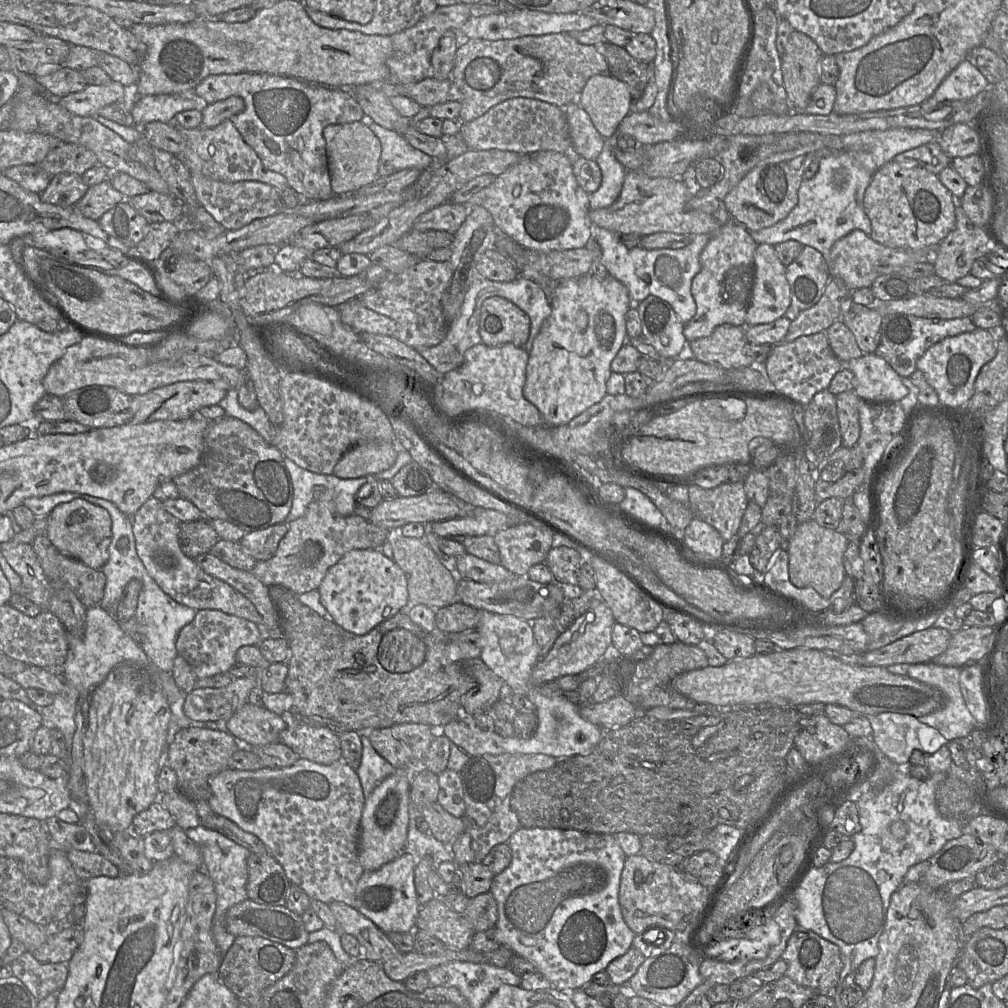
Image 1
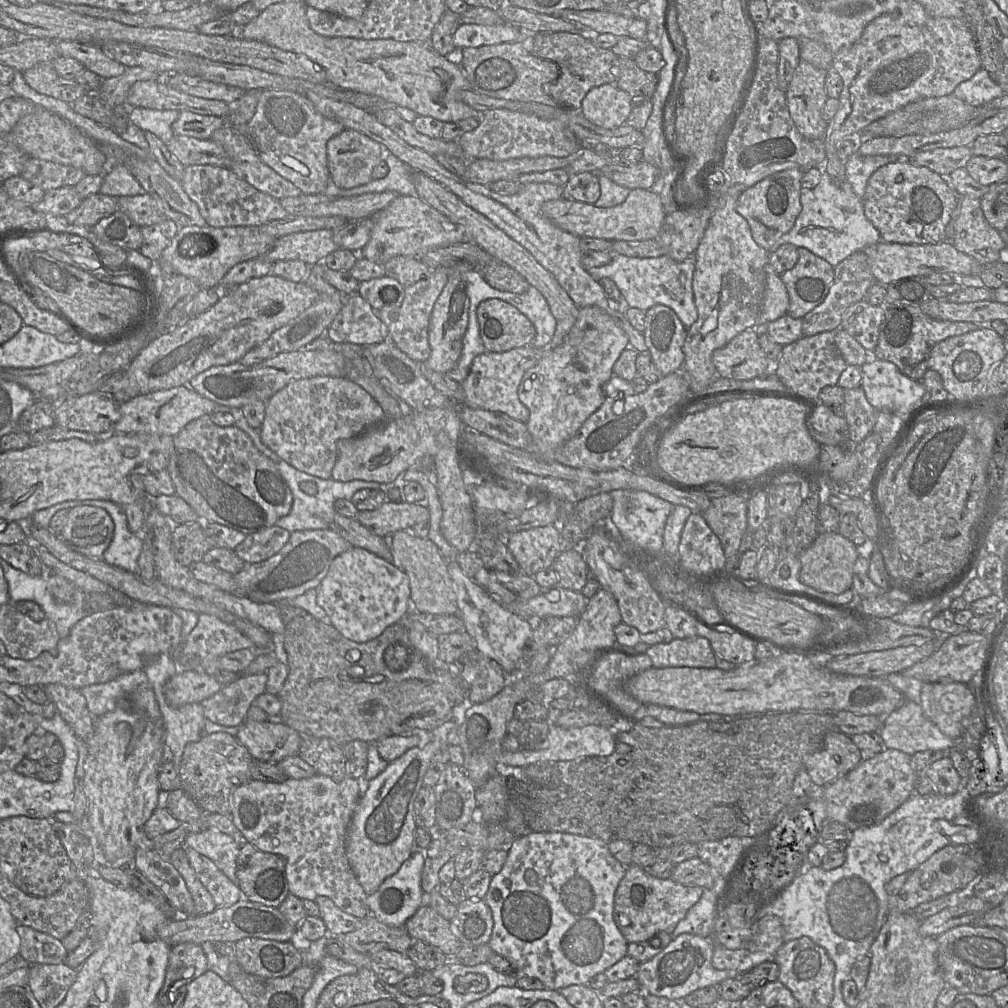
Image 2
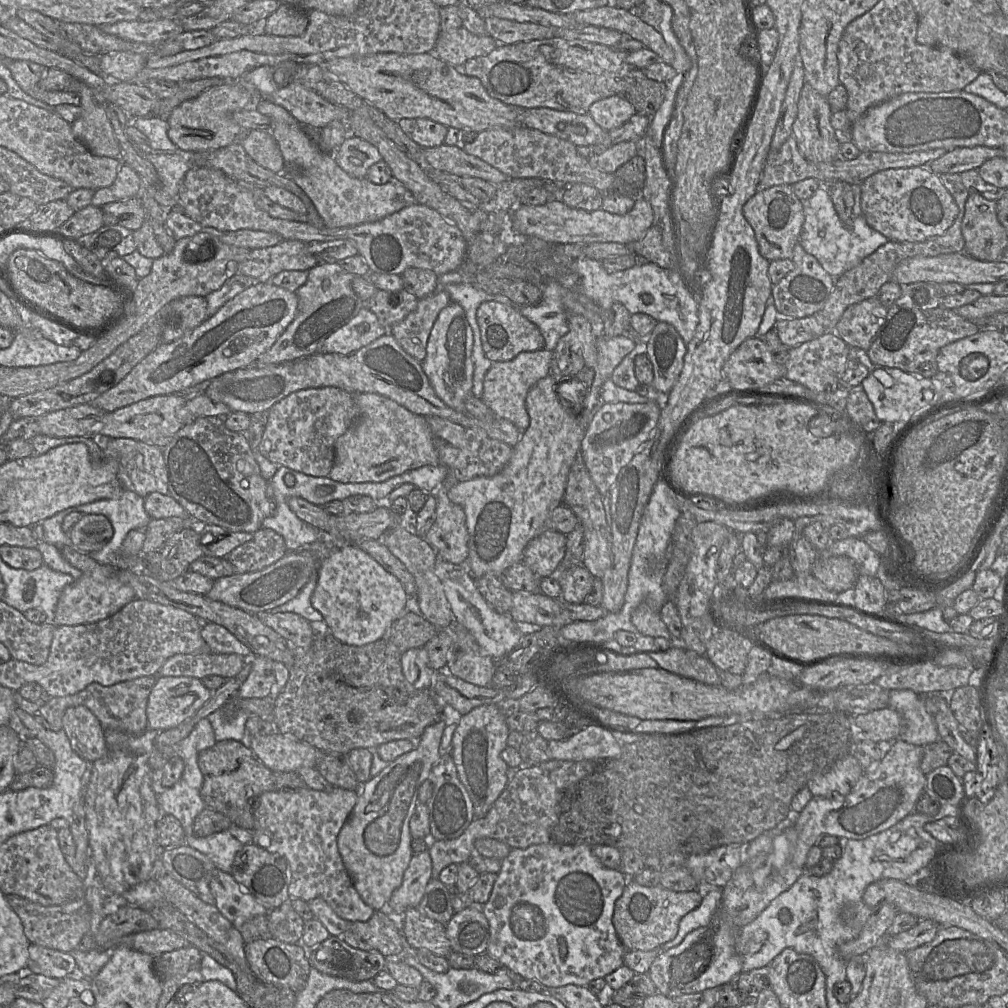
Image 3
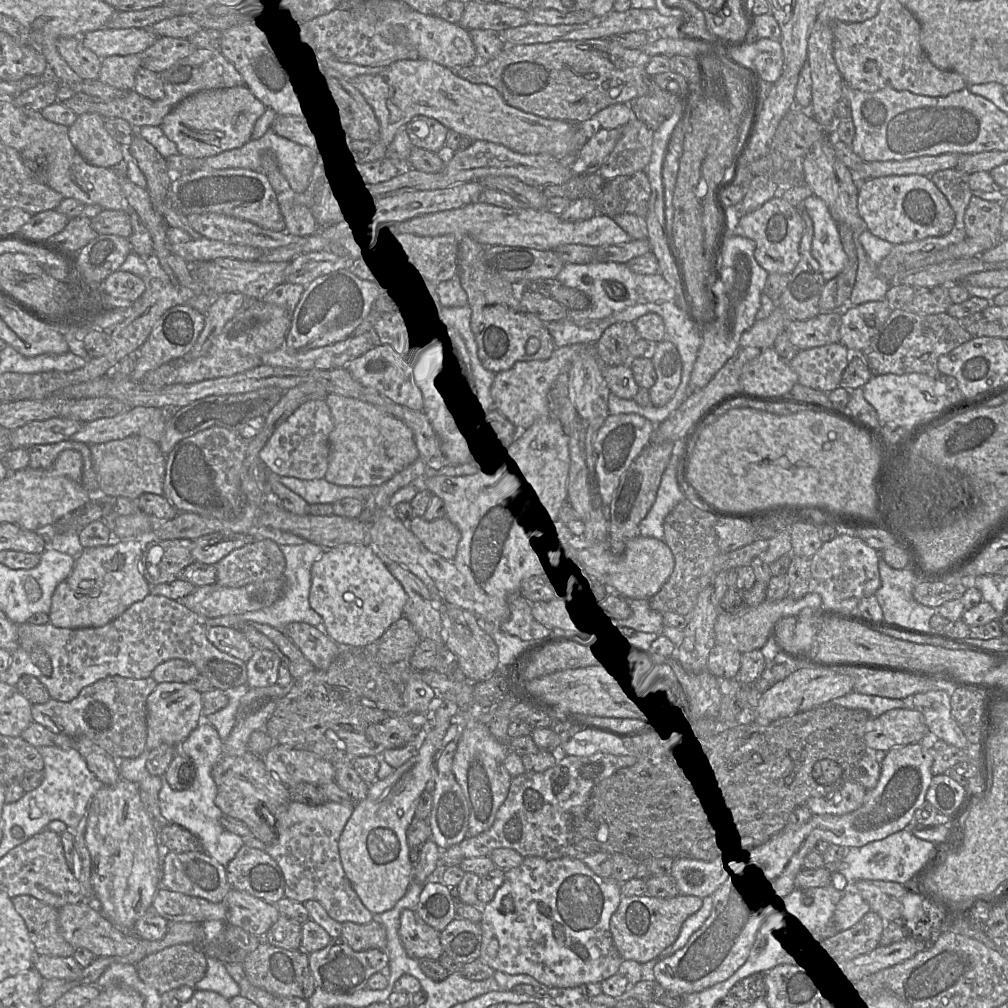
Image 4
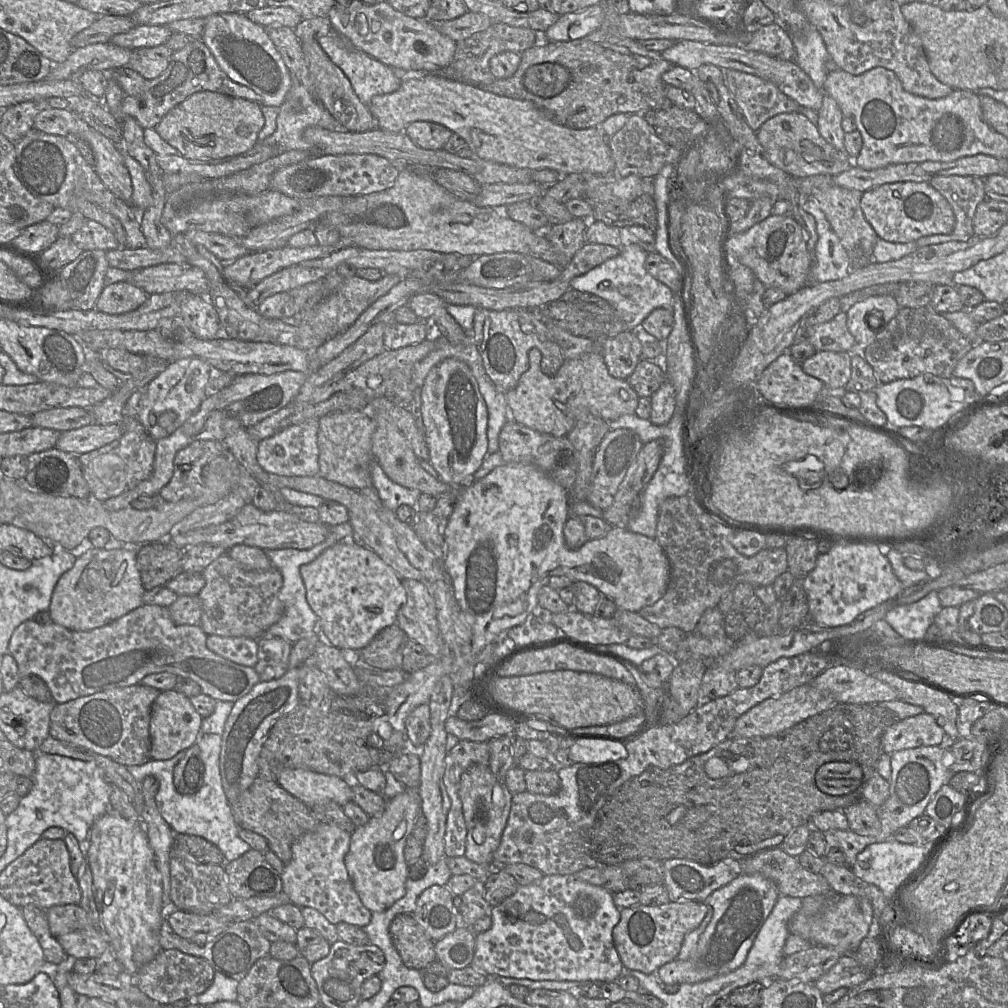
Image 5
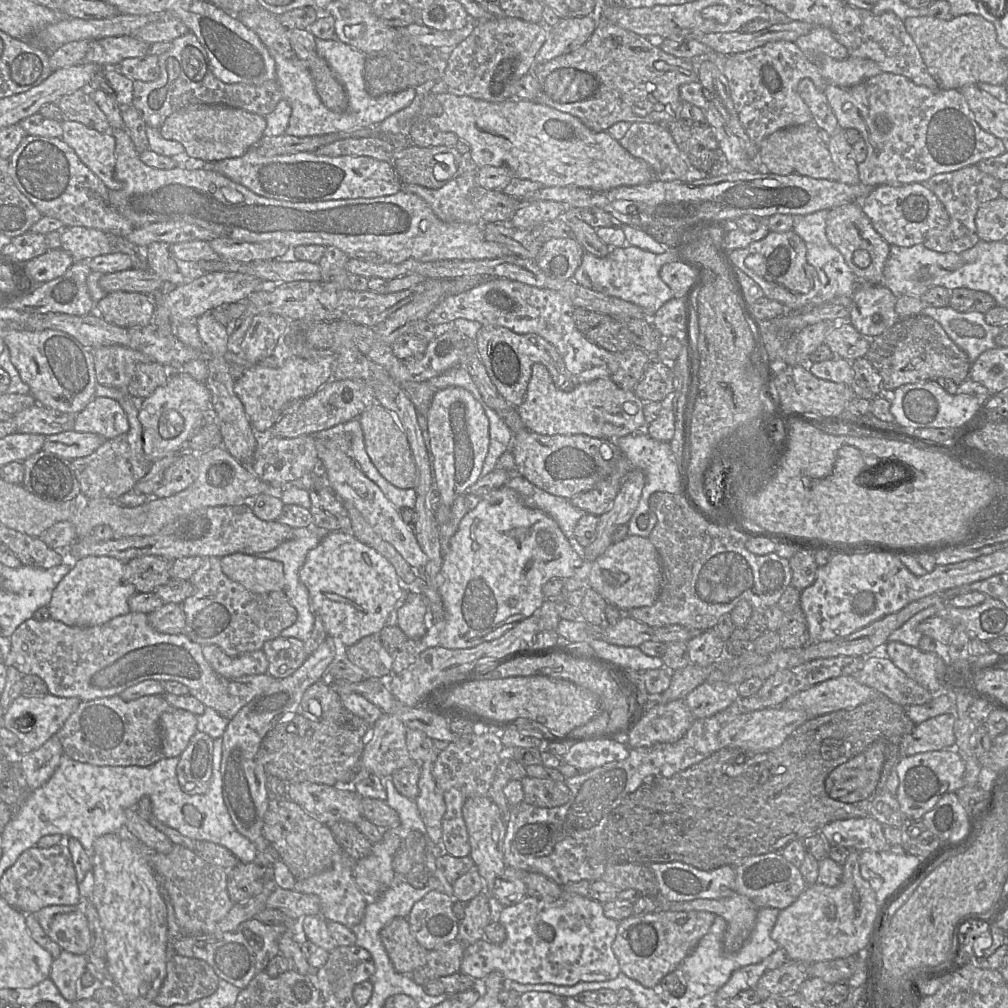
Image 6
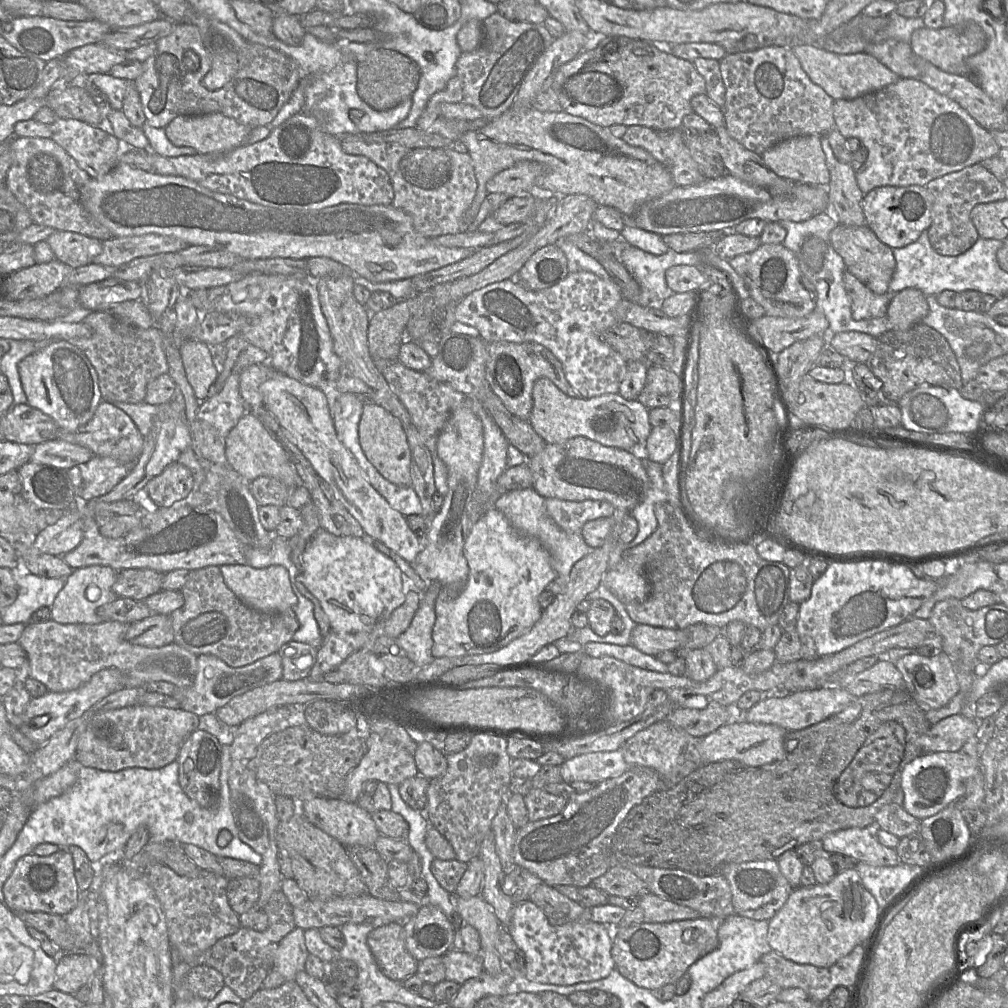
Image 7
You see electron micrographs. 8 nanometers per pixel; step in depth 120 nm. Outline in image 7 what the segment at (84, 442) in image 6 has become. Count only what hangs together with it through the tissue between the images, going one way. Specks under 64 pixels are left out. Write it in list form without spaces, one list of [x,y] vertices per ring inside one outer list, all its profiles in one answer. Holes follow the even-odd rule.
[[[54,439],[35,445],[30,461],[69,470],[73,466],[86,463],[92,456],[92,452],[86,447]]]

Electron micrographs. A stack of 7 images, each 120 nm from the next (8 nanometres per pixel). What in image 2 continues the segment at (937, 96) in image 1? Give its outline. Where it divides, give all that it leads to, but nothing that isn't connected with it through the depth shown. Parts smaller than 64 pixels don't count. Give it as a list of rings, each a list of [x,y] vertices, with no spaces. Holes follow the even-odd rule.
[[[980,68],[969,80],[961,82],[954,89],[952,95],[971,106],[980,107],[1004,93],[1003,89],[990,77],[989,73]]]

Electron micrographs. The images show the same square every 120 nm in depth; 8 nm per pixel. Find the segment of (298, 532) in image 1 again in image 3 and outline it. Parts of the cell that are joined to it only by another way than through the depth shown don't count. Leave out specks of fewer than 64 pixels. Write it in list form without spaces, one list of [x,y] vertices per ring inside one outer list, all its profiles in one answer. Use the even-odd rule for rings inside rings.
[[[322,540],[310,546],[302,546],[293,551],[287,551],[285,555],[272,565],[256,572],[233,574],[214,580],[212,589],[206,596],[229,606],[239,608],[256,615],[259,612],[269,611],[294,598],[304,585],[309,581],[324,556],[340,544],[331,543],[330,540]]]

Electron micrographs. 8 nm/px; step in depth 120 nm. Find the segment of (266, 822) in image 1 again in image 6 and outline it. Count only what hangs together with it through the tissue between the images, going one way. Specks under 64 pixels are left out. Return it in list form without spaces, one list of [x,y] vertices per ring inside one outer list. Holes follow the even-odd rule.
[[[343,851],[329,869],[307,879],[296,881],[293,890],[317,895],[321,905],[320,916],[326,921],[338,922],[351,929],[362,921],[367,907],[367,899],[358,888],[354,877],[356,861]]]

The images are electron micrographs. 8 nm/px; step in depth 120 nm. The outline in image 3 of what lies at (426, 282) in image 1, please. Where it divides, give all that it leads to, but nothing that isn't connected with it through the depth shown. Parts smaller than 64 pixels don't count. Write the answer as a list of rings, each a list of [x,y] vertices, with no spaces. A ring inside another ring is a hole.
[[[436,289],[429,296],[418,299],[416,309],[392,327],[390,334],[419,363],[426,356],[429,334],[439,312],[450,302],[447,291]]]

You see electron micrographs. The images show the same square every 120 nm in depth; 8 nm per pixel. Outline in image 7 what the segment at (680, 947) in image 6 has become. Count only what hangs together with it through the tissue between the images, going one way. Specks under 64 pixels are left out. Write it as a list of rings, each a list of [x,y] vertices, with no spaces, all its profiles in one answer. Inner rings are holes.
[[[699,917],[668,923],[643,922],[628,928],[615,928],[612,958],[626,979],[649,991],[676,984],[689,967],[719,946],[718,930],[723,923],[718,917]]]

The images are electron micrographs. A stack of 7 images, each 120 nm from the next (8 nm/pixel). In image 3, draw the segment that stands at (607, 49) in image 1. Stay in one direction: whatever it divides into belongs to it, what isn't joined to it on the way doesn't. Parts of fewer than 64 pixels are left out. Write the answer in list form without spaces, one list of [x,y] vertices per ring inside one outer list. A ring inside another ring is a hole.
[[[632,68],[632,84],[623,96],[639,115],[653,117],[665,99],[666,83],[648,78],[642,70]]]

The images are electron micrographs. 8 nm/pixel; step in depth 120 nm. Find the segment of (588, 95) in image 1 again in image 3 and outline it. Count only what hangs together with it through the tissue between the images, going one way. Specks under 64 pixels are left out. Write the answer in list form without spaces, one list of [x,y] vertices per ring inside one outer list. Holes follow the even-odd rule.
[[[623,95],[598,100],[588,110],[588,115],[605,131],[621,127],[634,114],[636,112],[633,106]]]

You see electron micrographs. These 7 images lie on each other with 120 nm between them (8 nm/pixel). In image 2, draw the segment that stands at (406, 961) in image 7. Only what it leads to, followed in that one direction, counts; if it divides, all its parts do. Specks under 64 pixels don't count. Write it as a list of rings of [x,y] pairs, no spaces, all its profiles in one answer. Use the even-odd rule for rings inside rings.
[[[425,902],[406,921],[404,928],[413,940],[431,944],[448,957],[455,956],[462,946],[453,934],[450,922]]]

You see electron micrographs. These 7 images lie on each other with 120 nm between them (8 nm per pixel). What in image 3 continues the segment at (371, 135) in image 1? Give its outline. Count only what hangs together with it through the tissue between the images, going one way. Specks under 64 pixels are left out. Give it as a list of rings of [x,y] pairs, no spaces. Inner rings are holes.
[[[350,134],[332,156],[337,165],[356,178],[365,178],[368,169],[383,159],[376,146]]]

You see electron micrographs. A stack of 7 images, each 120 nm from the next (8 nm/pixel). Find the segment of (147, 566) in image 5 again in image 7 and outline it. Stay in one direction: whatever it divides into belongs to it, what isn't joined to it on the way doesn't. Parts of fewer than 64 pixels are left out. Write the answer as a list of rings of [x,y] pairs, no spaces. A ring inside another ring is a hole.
[[[125,569],[118,572],[112,591],[117,598],[144,601],[162,589],[163,575],[151,569]]]

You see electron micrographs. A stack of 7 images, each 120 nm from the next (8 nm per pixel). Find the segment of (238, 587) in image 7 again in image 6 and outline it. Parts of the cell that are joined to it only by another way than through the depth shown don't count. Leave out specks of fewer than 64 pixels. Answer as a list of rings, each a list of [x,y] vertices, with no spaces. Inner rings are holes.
[[[235,553],[221,558],[223,573],[253,593],[284,591],[284,566],[281,562]]]

